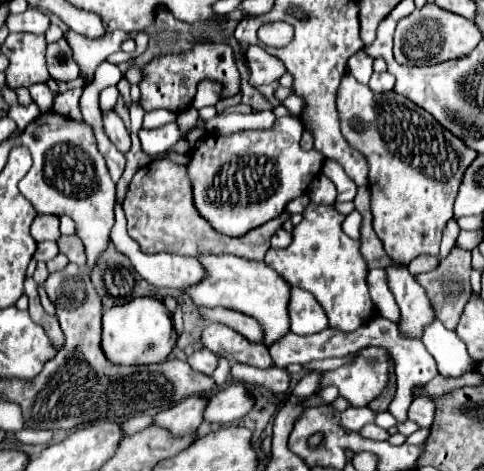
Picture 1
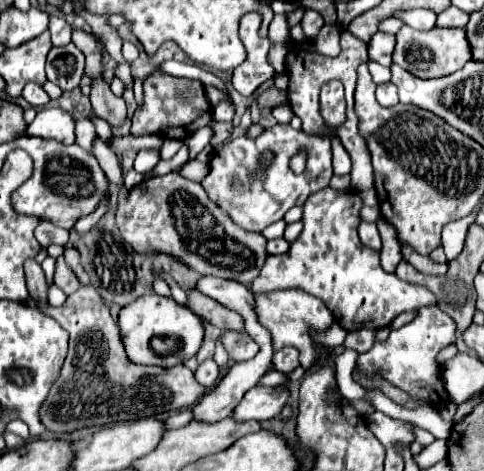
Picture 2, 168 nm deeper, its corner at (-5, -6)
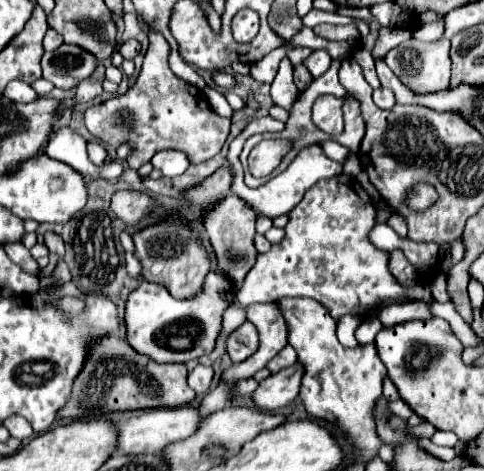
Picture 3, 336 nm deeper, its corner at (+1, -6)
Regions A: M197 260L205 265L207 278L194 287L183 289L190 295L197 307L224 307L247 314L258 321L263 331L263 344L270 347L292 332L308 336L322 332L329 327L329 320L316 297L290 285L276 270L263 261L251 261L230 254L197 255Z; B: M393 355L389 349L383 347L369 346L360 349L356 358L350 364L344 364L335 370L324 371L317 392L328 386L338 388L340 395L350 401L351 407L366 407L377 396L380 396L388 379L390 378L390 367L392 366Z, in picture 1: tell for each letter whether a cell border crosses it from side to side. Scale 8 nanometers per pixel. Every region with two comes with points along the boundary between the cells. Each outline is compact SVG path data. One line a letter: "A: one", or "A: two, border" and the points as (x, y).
A: two, border (293, 287), (288, 302), (289, 329), (291, 331)
B: one

